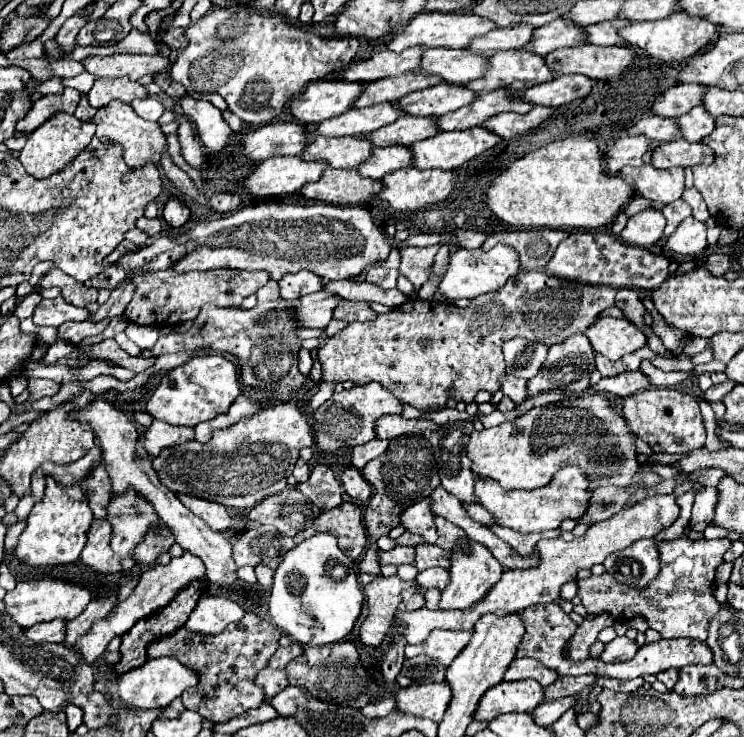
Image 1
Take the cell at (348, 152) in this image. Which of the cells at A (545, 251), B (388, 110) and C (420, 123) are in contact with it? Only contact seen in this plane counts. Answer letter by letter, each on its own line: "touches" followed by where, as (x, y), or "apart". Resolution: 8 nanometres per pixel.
A: apart
B: touches (337, 136)
C: touches (367, 140)

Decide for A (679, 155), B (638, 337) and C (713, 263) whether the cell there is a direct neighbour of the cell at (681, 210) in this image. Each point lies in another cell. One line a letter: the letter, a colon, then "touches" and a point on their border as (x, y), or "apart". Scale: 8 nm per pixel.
A: apart
B: apart
C: apart

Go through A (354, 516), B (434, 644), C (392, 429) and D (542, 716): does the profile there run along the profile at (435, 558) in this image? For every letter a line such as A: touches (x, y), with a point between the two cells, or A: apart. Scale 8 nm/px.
A: apart
B: apart
C: apart
D: apart

